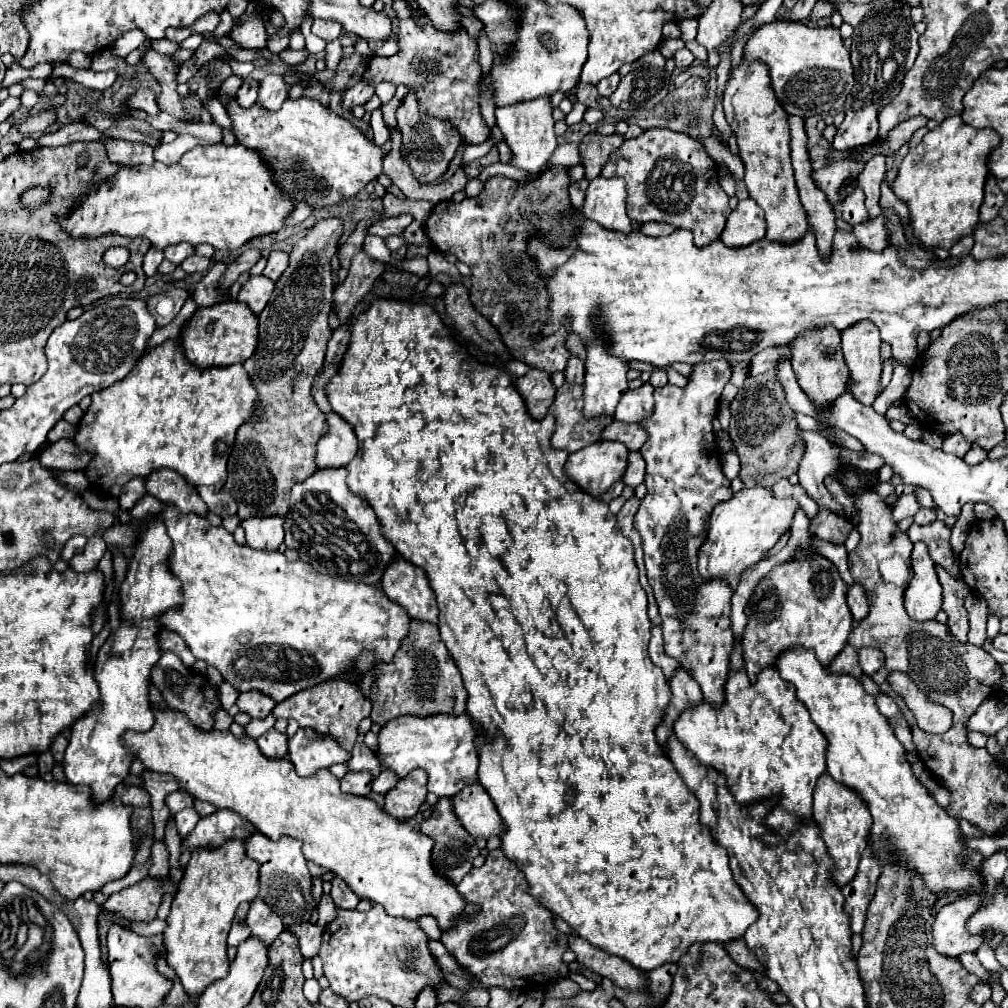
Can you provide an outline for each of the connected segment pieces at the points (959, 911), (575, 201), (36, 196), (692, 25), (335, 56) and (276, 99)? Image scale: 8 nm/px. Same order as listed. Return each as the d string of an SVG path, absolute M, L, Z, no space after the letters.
M978 897L958 899L938 911L932 925L932 937L934 949L940 955L958 957L968 951L976 953L976 949L982 945L984 937L974 937L966 933L966 917L970 917L974 905L978 905Z
M580 179L580 181L570 183L570 187L568 187L570 201L572 201L572 205L574 205L578 211L582 209L582 201L584 201L584 191L586 191L586 185L588 185L588 181L586 181L586 179Z
M32 187L32 189L26 189L26 193L22 193L20 197L20 205L24 209L40 209L42 205L50 203L50 195L52 195L52 189L50 187Z
M684 19L678 23L678 29L680 29L680 37L682 41L692 41L696 37L696 29L698 29L698 23L696 19Z
M330 43L328 45L328 51L326 51L326 71L336 71L336 67L338 67L338 63L340 63L340 59L342 59L342 47L340 47L340 43Z
M268 75L260 83L258 103L266 109L280 109L282 101L288 97L288 85L284 83L284 75Z

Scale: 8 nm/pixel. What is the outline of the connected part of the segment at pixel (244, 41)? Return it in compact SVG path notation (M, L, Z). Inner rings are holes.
M244 17L242 25L234 27L230 37L244 49L260 49L268 41L268 35L264 31L264 21L260 17Z

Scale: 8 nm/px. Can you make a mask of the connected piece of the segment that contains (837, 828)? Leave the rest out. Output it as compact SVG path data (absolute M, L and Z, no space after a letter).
M824 773L814 789L814 823L818 825L820 837L832 859L830 875L834 885L848 885L854 879L862 851L866 849L866 833L870 829L870 813L866 813L866 805L852 789L840 785L828 773Z

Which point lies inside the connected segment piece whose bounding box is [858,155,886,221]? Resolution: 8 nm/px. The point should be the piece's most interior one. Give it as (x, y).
(870, 179)

